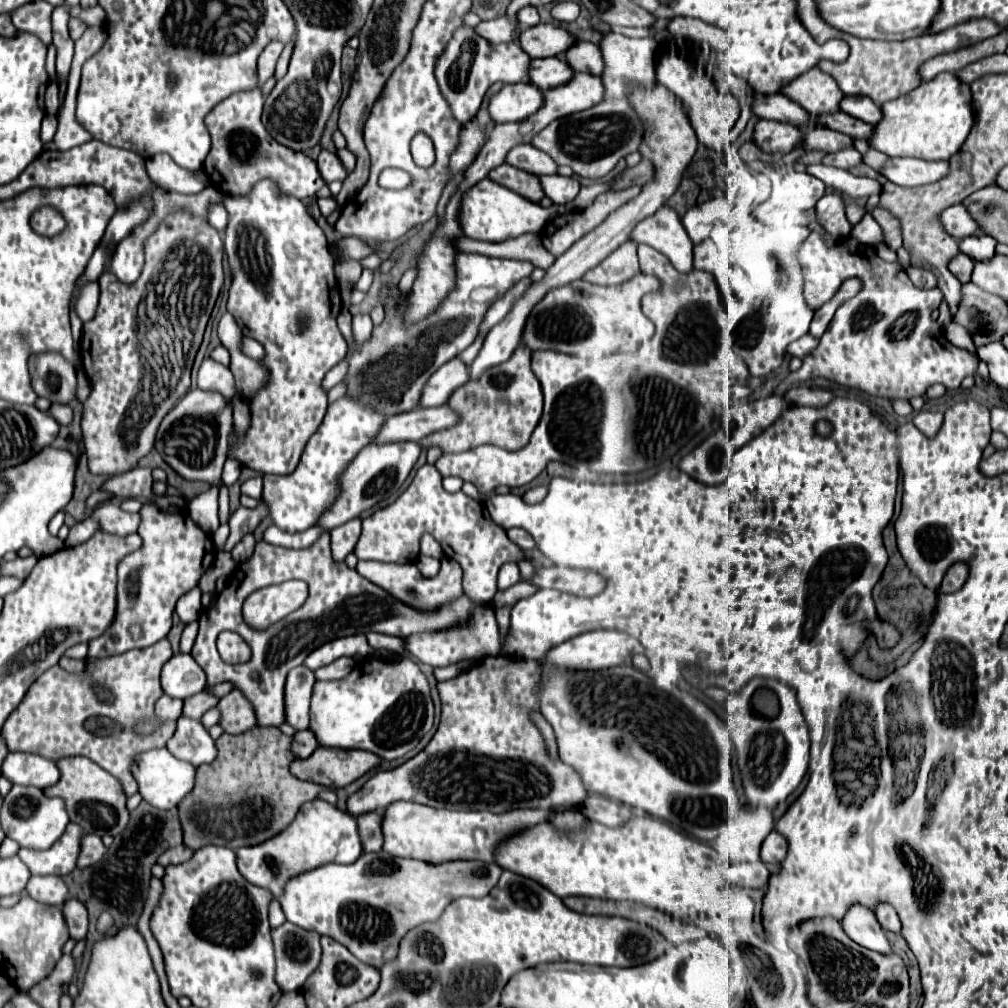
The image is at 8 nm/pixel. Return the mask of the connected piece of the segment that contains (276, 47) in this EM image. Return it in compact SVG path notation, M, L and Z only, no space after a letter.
M270 42L264 52L260 54L258 58L258 76L260 76L260 86L274 74L274 68L276 68L276 60L282 52L284 44L282 42Z

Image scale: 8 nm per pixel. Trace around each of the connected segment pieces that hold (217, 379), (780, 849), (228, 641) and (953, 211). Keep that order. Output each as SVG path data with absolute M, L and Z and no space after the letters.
M204 358L198 370L198 388L202 390L216 390L228 398L236 396L234 376L228 366L214 362L212 358Z
M774 830L762 842L760 858L762 858L762 862L776 862L776 864L780 864L786 858L786 850L788 850L788 840L780 832Z
M222 632L218 636L218 652L222 660L228 664L240 664L250 658L248 644L238 634L232 634L232 632Z
M962 204L946 208L942 212L942 224L944 224L946 232L950 236L954 236L956 240L962 240L962 238L974 236L974 234L982 234L982 228L978 228L978 224L974 224L974 218L970 216L970 212L966 212L966 208Z

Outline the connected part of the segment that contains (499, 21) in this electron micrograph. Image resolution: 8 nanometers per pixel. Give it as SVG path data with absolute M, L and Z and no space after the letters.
M504 14L498 16L494 20L488 22L480 22L476 26L476 32L480 36L484 36L488 42L492 44L500 44L500 42L512 42L516 38L516 24Z

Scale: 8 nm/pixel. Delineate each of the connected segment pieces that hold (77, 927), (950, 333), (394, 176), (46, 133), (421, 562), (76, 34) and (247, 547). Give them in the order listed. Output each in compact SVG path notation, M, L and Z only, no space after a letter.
M70 898L64 902L62 912L64 912L66 924L68 924L70 936L74 940L82 940L88 932L88 910L86 910L86 906L80 900Z
M948 328L946 330L946 338L956 344L956 346L962 346L962 348L968 348L974 352L974 344L970 340L970 334L966 332L966 328Z
M386 168L382 174L380 174L380 180L378 184L382 188L388 188L388 190L402 190L402 188L408 188L412 184L412 178L402 172L402 170L396 170L396 168Z
M44 116L42 130L40 130L42 142L50 142L54 138L54 132L56 132L56 116Z
M418 556L416 566L418 566L418 570L420 570L426 578L432 578L432 576L436 576L438 570L440 570L440 560L428 558L428 556Z
M70 18L68 26L70 26L70 38L72 40L78 40L84 34L84 30L88 28L88 24L84 20L80 20L80 18Z
M246 534L246 536L242 538L242 542L234 546L234 550L232 550L232 560L234 560L236 564L242 564L244 560L248 560L248 558L252 556L254 546L256 546L254 536L252 536L252 534Z

